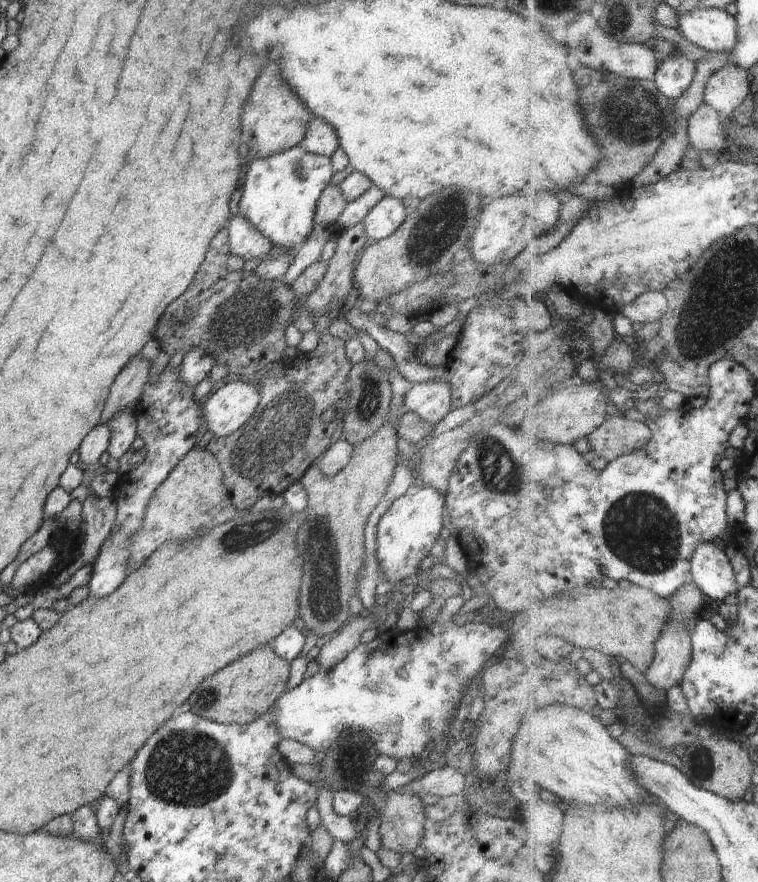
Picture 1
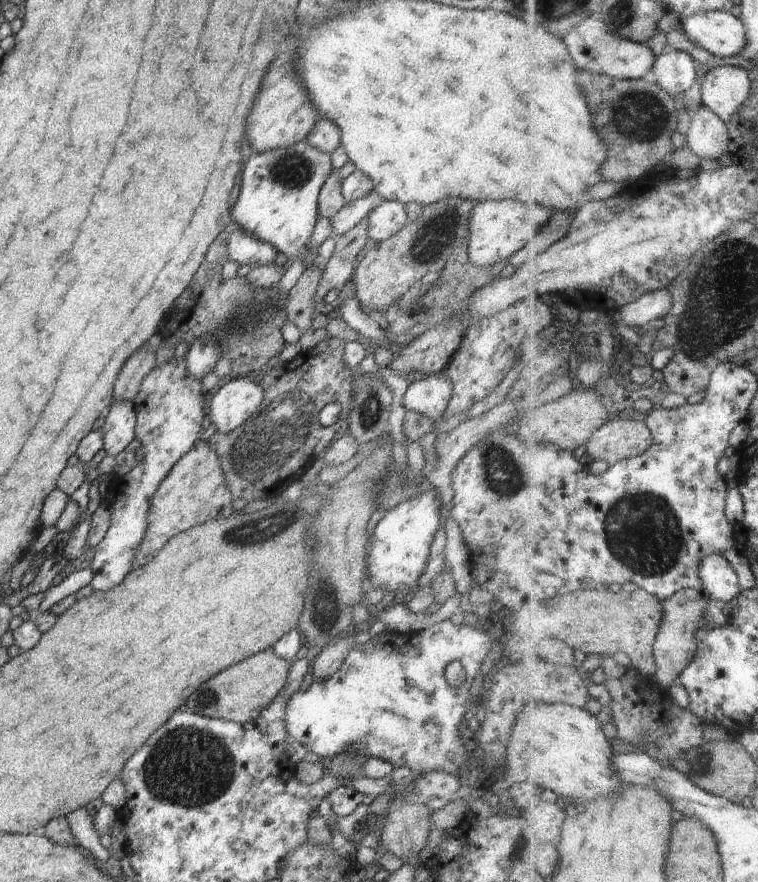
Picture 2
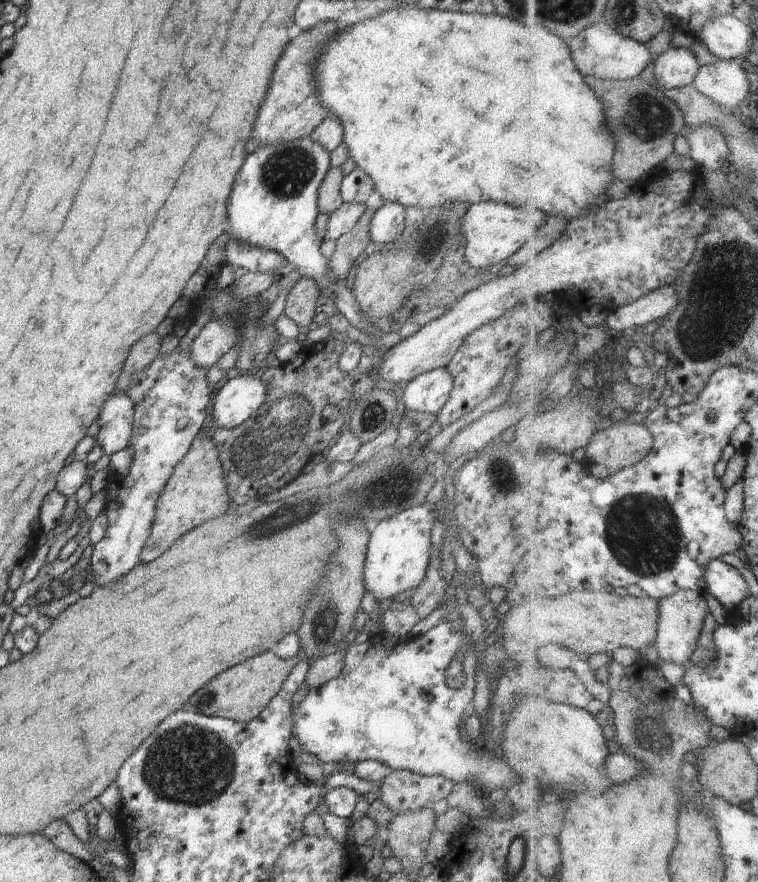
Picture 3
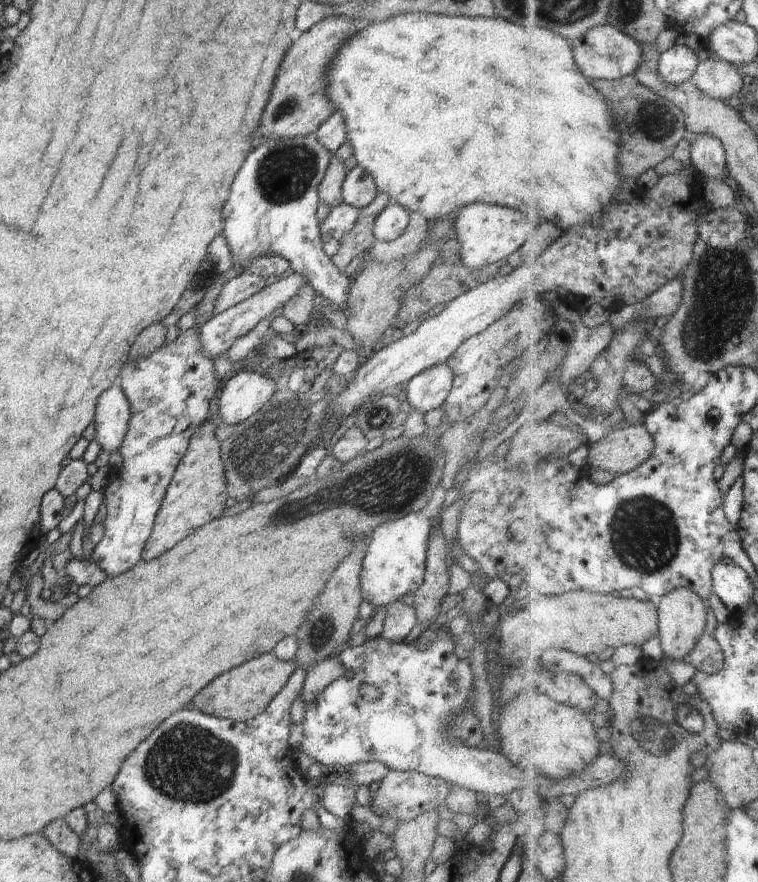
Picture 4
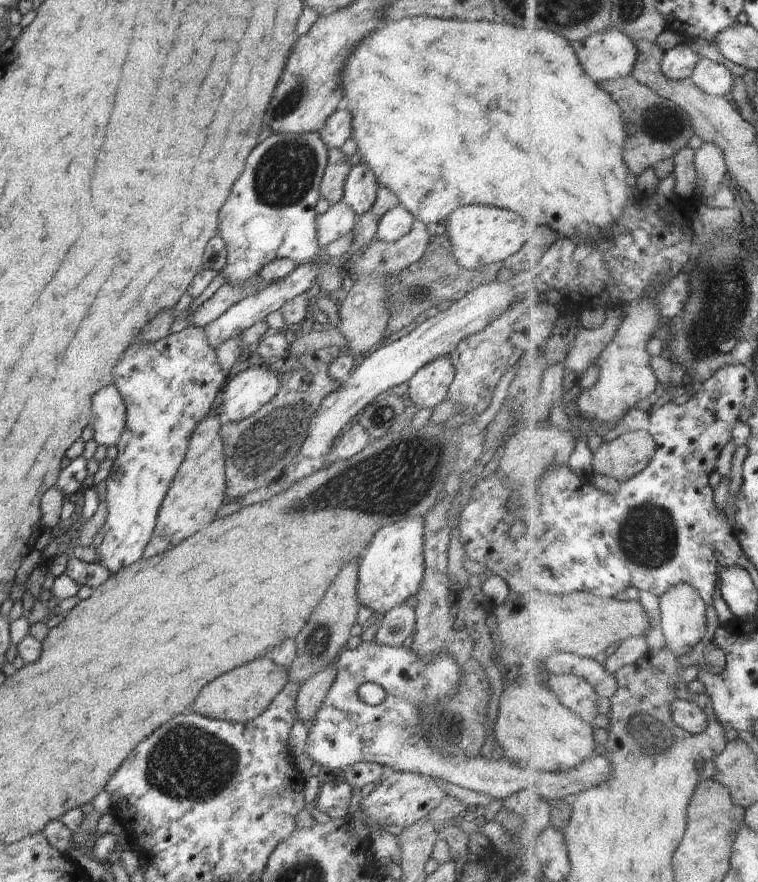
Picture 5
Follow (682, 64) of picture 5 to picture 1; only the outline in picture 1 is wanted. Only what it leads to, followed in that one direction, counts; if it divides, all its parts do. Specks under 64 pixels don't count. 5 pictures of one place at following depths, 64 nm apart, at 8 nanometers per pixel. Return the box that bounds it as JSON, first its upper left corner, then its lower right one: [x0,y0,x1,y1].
[654,54,697,102]

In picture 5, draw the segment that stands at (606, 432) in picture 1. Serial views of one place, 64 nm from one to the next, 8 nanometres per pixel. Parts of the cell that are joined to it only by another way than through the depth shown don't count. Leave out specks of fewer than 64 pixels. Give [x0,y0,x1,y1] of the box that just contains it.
[592,431,658,484]

